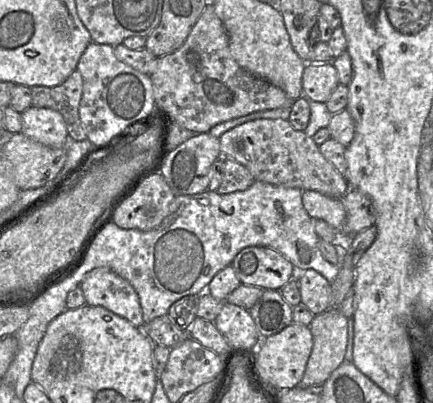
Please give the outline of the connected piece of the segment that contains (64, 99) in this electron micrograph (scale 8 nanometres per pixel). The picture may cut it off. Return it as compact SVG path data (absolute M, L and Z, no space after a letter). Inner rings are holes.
M77 69L59 86L30 88L32 107L49 108L59 112L65 120L71 140L83 141L87 139L87 133L79 116L83 78Z

